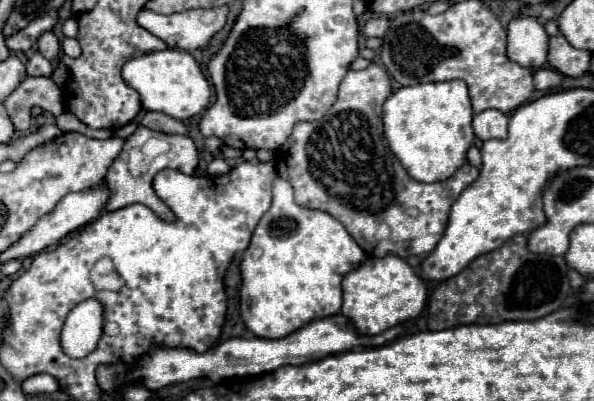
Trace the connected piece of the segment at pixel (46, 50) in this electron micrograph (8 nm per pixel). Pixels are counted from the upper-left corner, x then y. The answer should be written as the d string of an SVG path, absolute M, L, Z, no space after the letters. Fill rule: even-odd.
M42 33L38 39L38 51L48 61L56 61L60 57L60 41L54 33Z

